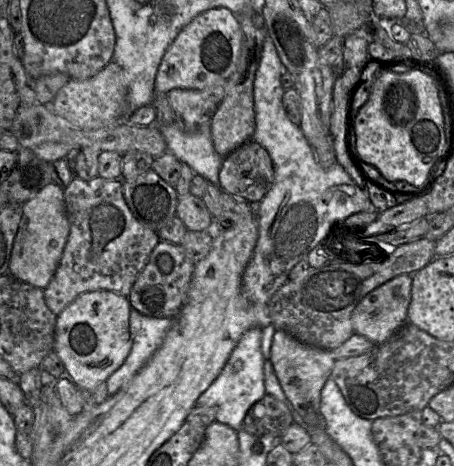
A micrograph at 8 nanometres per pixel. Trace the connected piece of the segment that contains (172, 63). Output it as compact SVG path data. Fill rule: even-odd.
M213 8L197 15L178 33L163 55L155 79L155 96L175 88L202 90L226 83L235 71L241 41L239 19L227 8Z

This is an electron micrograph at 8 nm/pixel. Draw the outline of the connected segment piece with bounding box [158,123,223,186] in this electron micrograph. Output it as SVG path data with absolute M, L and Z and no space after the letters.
M177 123L158 124L158 127L166 141L168 152L181 163L187 164L194 174L218 186L223 157L214 149L210 123L192 130L185 130Z

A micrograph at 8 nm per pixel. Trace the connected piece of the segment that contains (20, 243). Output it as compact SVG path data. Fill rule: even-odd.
M55 183L48 184L22 206L22 217L13 241L8 273L44 290L59 265L69 231L64 189Z

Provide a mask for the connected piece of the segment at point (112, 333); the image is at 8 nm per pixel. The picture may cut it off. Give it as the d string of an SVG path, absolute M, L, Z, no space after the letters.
M96 290L79 295L57 315L54 351L77 387L91 391L123 364L132 345L130 311L126 296Z

